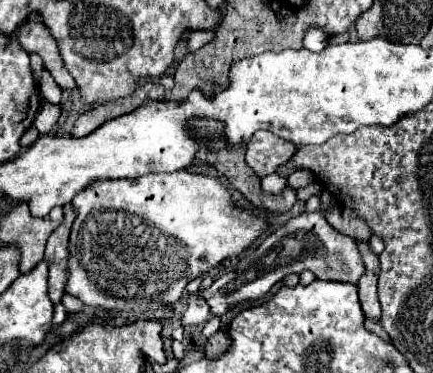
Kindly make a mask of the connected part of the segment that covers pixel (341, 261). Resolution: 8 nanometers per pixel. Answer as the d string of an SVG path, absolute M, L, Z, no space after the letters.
M322 191L320 195L322 211L314 213L300 213L292 219L288 219L282 227L274 229L250 255L246 255L240 261L240 271L230 271L222 277L218 277L210 287L200 289L200 297L206 299L214 315L224 315L230 307L248 301L248 299L260 299L264 297L272 285L276 285L280 279L284 279L290 273L302 273L312 271L318 279L328 281L342 281L342 283L354 283L358 285L358 279L362 273L366 273L362 265L362 255L358 249L356 239L336 231L328 219L326 213L332 211L334 197L328 191Z

